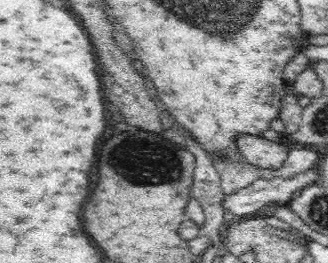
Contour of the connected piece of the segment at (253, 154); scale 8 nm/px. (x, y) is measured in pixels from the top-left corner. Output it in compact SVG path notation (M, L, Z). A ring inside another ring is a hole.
M263 136L237 137L237 148L243 156L243 161L256 168L279 170L283 167L290 153L289 147L278 141L263 138Z

